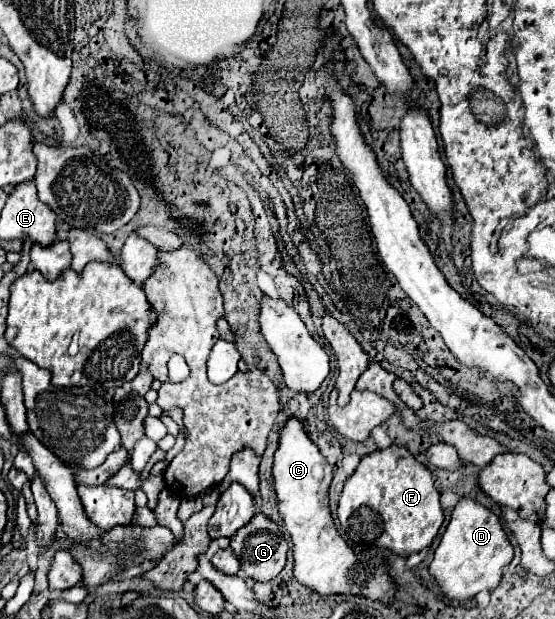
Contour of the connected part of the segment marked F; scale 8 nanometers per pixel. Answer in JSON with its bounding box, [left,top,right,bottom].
[338,445,444,557]

